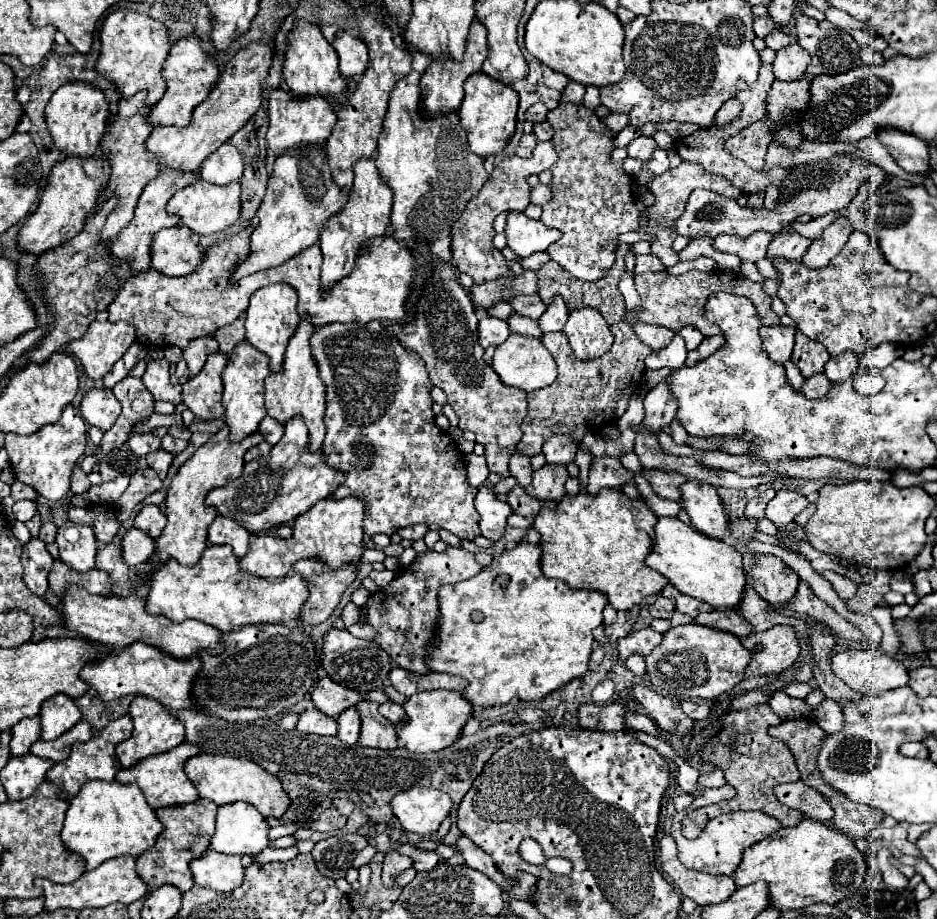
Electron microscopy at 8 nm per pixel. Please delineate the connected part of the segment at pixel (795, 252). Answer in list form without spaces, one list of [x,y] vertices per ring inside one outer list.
[[[776,233],[772,243],[768,245],[768,259],[788,259],[788,261],[800,261],[802,255],[806,253],[806,249],[810,247],[810,239],[804,239],[798,233]]]

